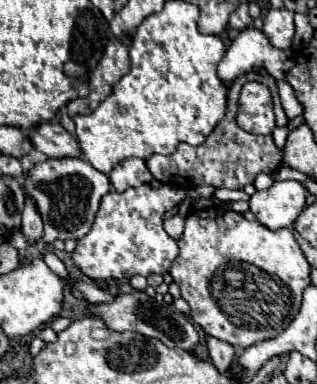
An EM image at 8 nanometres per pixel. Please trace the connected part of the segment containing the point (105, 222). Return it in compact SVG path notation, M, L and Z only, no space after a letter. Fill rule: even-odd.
M143 184L137 188L127 188L125 192L111 190L101 198L91 230L77 240L77 248L73 250L75 266L95 282L119 282L135 274L149 276L169 272L179 254L179 246L165 232L163 220L165 214L177 208L185 198L185 190L171 184Z

